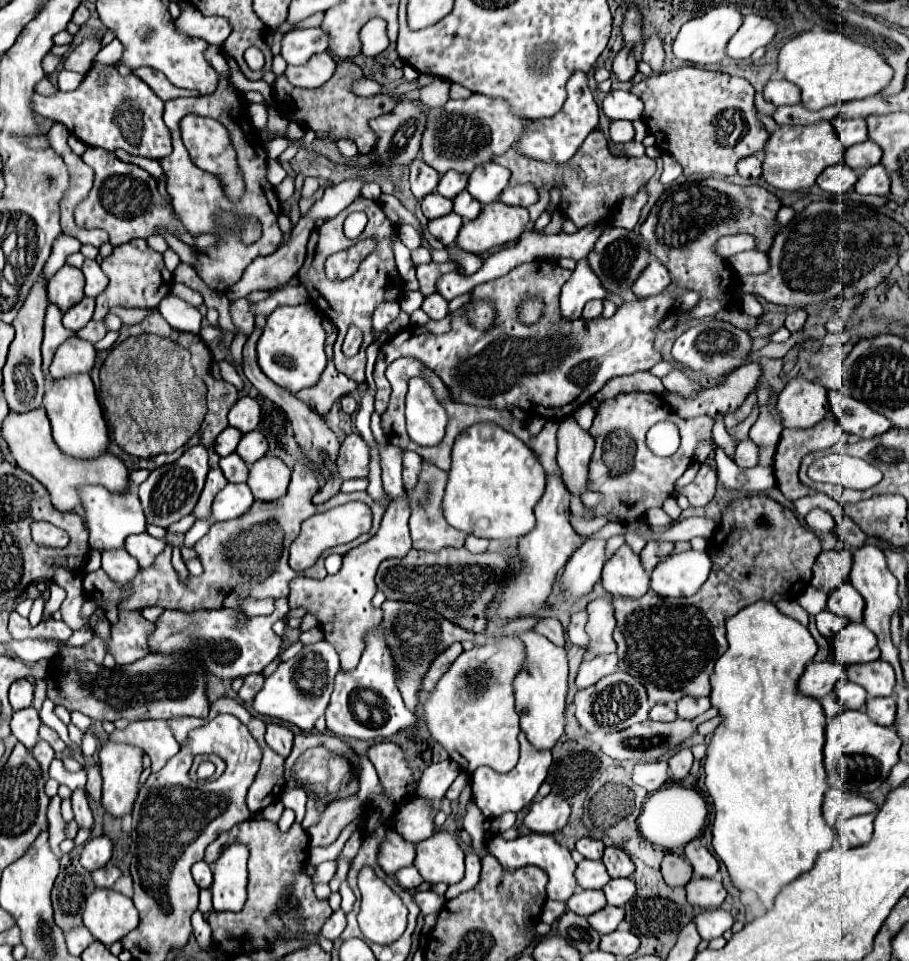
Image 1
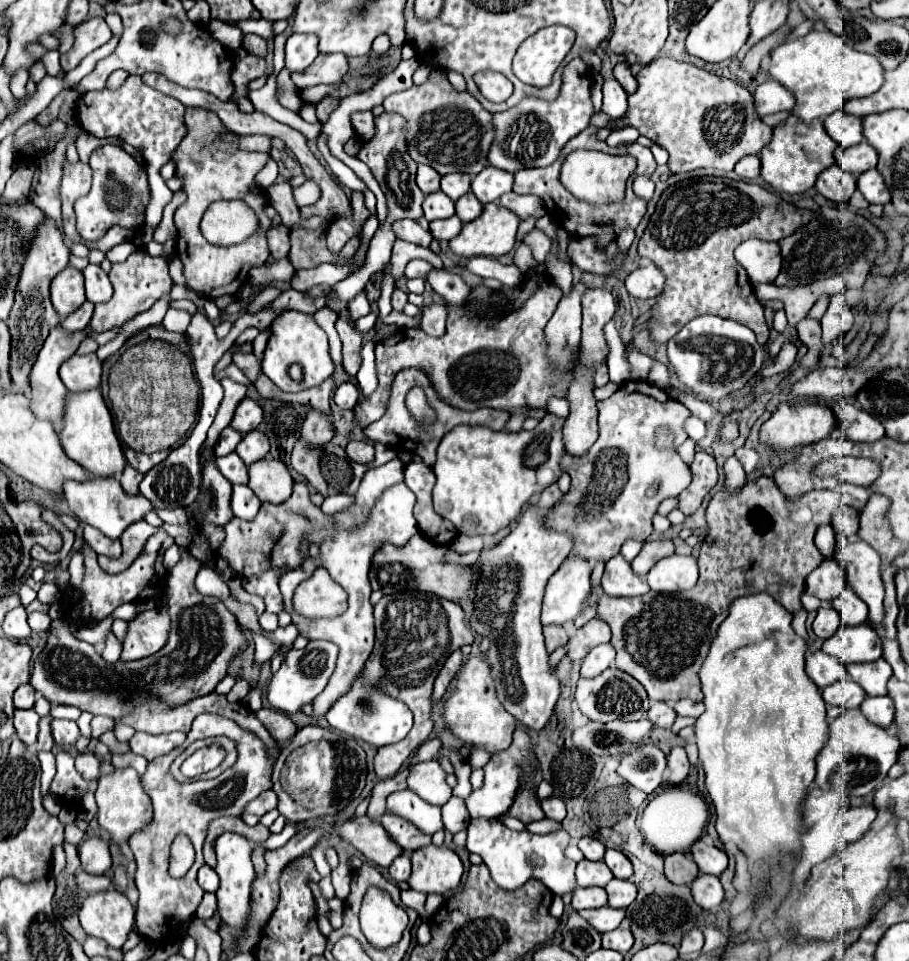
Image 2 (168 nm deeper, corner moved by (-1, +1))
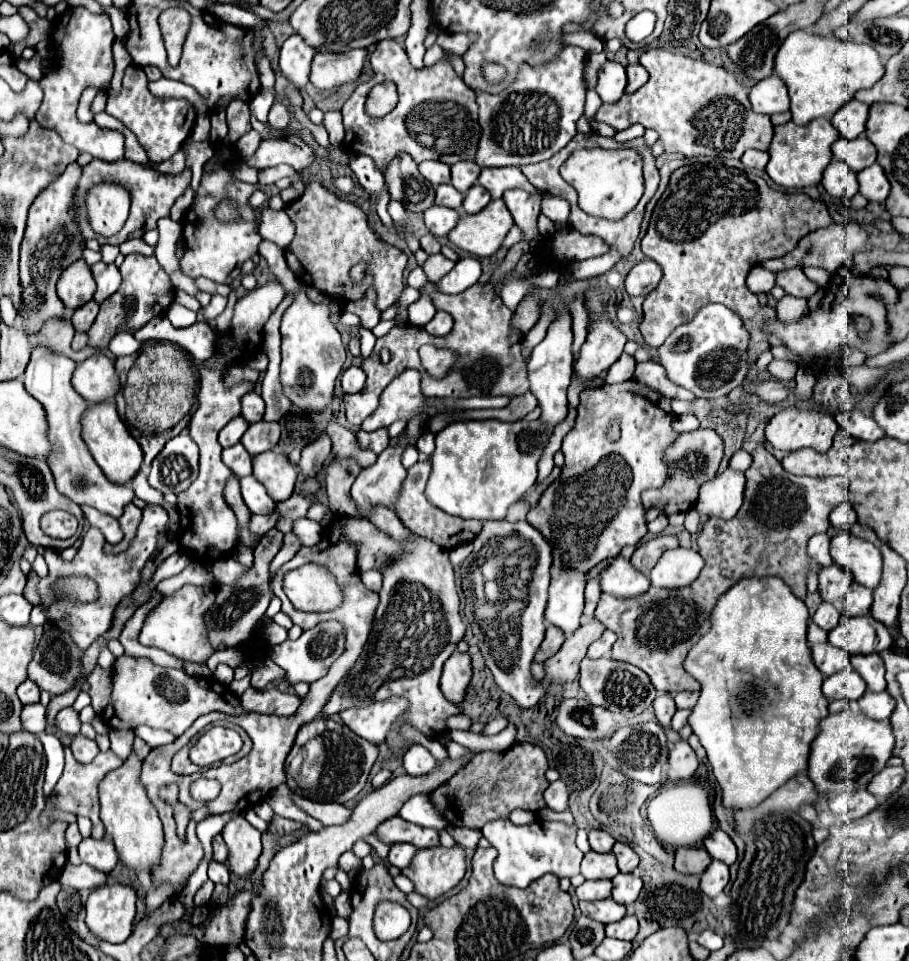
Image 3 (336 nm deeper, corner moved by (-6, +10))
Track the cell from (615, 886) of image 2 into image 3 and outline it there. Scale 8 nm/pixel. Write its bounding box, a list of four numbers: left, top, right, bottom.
[612,872,642,906]

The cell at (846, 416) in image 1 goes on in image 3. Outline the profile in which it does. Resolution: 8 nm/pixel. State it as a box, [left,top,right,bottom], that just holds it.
[836,410,884,442]

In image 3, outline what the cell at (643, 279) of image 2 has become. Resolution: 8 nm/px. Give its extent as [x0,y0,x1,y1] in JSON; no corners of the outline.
[626,258,662,296]

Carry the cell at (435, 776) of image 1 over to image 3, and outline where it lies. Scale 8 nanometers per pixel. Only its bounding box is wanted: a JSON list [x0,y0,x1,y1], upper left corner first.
[404,744,438,776]

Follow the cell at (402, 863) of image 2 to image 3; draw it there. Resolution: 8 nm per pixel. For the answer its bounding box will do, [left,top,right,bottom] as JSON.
[388,842,416,870]

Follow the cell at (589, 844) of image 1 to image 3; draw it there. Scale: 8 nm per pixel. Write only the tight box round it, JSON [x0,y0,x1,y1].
[588,830,614,852]

